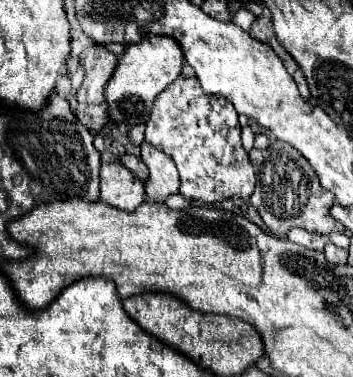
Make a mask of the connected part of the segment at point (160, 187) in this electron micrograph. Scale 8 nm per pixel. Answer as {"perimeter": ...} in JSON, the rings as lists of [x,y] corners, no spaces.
{"perimeter":[[[143,142],[139,148],[141,148],[141,158],[151,172],[149,180],[145,182],[147,200],[163,202],[165,196],[179,192],[179,172],[175,168],[175,162],[147,142]]]}

